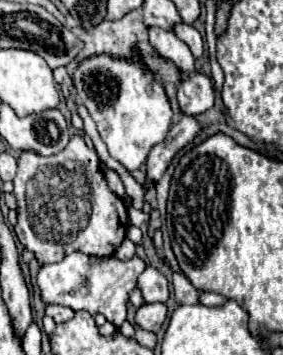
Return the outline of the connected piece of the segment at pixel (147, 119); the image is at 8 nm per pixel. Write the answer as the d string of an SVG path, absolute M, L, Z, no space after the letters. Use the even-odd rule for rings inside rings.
M97 55L77 67L73 83L79 101L89 109L93 121L97 123L101 139L111 157L129 173L139 169L149 151L161 143L171 129L173 111L161 79L151 71L145 71L141 63Z

